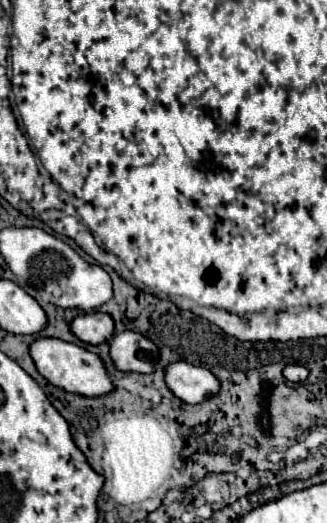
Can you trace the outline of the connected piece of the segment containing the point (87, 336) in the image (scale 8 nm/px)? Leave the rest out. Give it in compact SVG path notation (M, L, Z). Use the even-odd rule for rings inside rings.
M92 312L86 316L78 316L72 322L72 332L86 344L102 344L114 334L114 320L110 314Z

